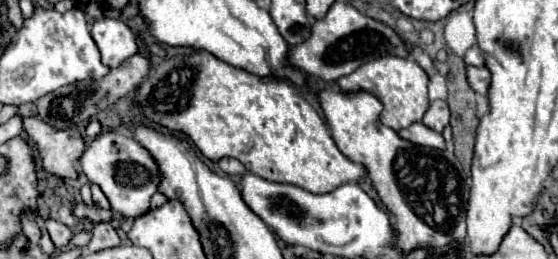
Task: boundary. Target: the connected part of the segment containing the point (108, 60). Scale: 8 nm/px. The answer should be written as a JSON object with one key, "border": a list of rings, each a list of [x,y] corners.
{"border":[[[100,18],[92,24],[90,34],[100,50],[102,64],[116,68],[138,52],[134,32],[120,18]]]}

